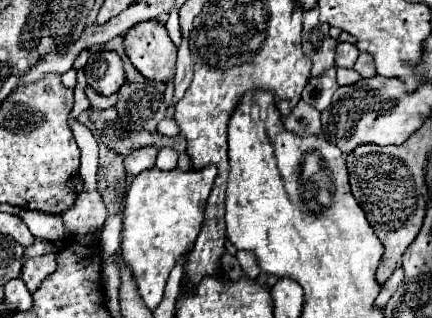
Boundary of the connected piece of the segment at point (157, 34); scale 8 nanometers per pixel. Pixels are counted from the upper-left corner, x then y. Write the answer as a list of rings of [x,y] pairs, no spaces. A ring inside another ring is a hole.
[[[149,20],[129,28],[125,34],[125,50],[133,66],[145,78],[157,82],[173,78],[177,48],[165,30],[165,24]]]

